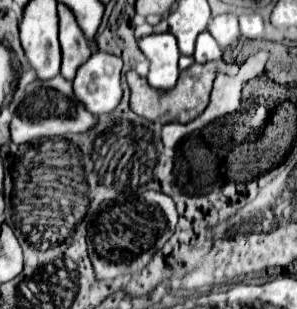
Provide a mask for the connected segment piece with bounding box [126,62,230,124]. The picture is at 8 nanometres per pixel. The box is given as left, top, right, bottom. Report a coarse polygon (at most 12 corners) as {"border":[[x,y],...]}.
{"border":[[194,62],[168,92],[126,72],[130,110],[160,124],[198,118],[224,62]]}

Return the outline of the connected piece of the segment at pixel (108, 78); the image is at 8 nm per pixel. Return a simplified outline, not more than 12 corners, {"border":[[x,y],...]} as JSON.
{"border":[[94,52],[78,68],[74,96],[94,112],[122,98],[118,56]]}

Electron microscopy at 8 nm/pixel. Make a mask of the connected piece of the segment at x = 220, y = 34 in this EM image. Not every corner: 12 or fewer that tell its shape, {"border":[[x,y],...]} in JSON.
{"border":[[222,14],[210,20],[208,32],[222,50],[238,40],[238,16]]}

